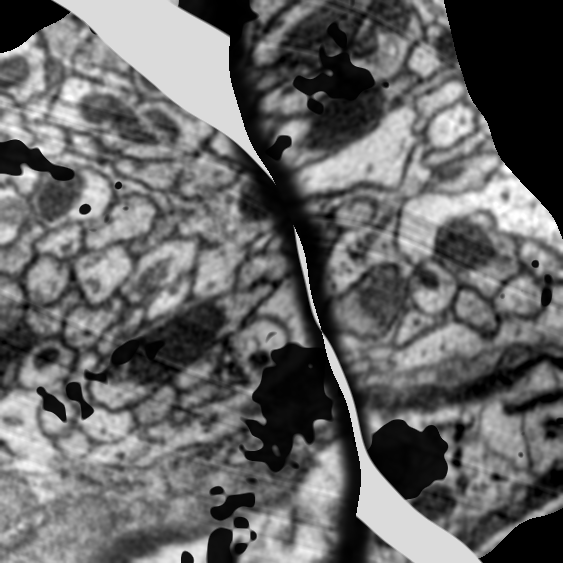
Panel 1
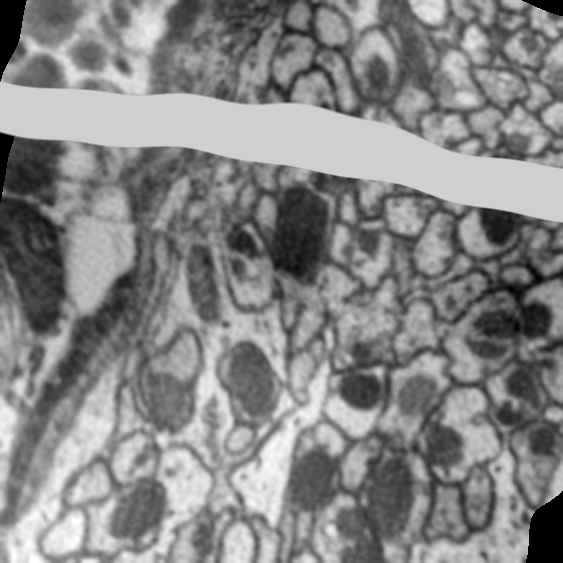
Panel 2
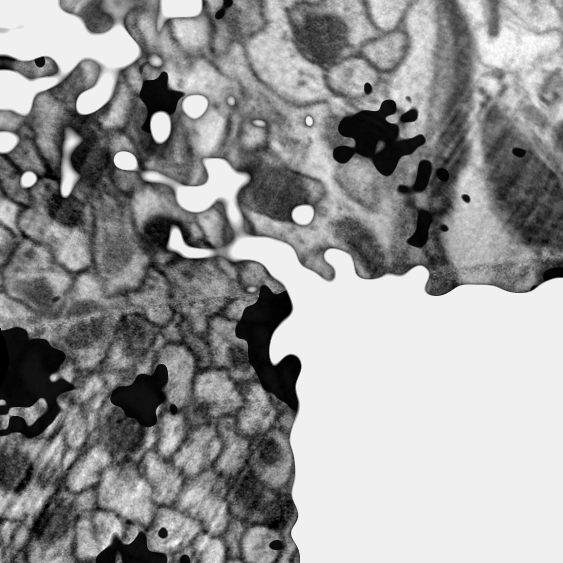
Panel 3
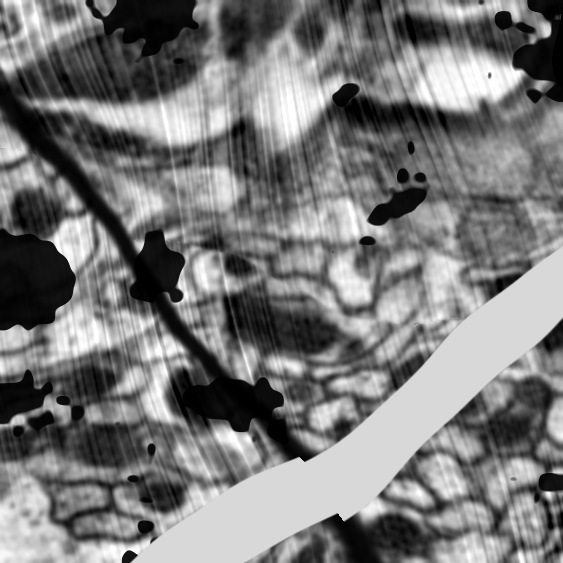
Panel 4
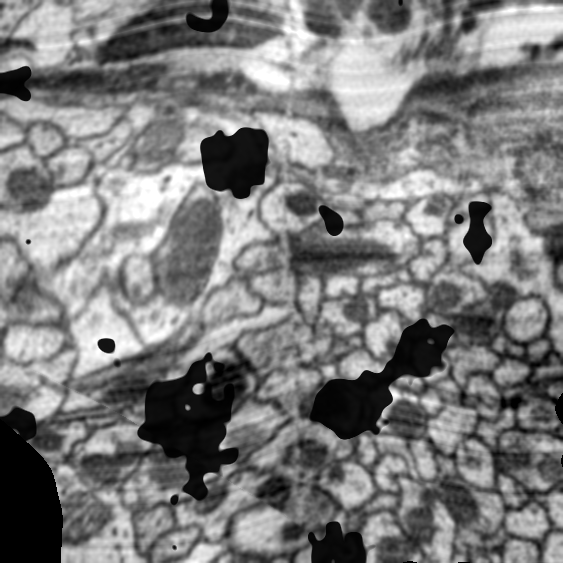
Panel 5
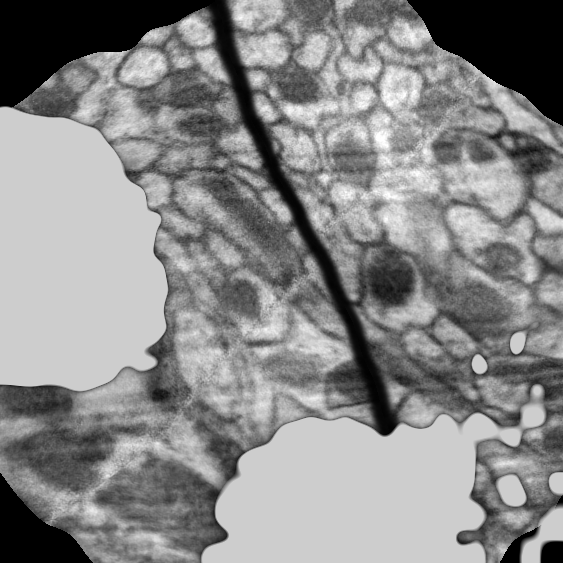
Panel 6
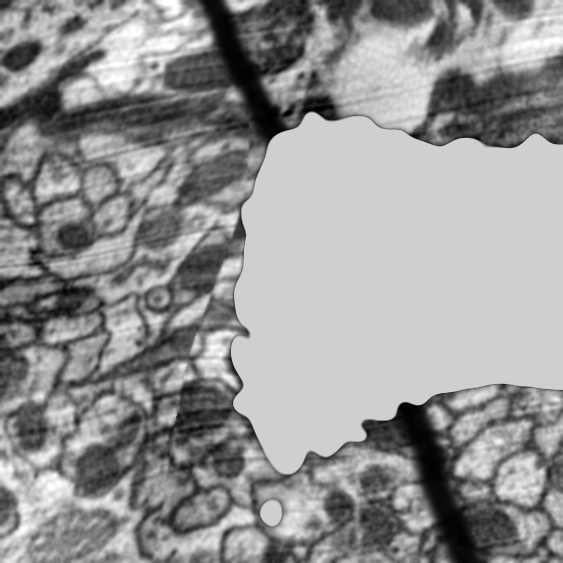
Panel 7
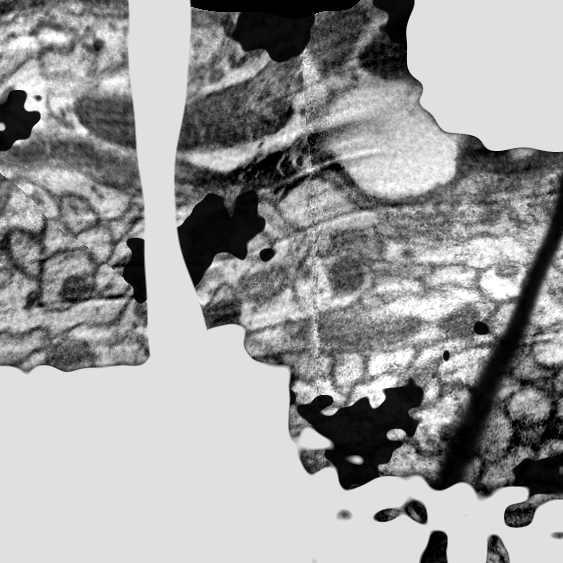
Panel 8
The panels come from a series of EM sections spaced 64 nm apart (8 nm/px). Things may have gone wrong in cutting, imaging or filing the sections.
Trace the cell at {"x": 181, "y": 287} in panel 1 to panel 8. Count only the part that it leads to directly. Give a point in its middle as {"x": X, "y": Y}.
{"x": 379, "y": 363}

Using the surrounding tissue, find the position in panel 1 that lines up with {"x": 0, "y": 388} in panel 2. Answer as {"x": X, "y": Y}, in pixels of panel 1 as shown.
{"x": 481, "y": 436}

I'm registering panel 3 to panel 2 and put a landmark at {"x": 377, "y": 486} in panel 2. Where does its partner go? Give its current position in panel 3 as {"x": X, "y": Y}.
{"x": 92, "y": 145}

